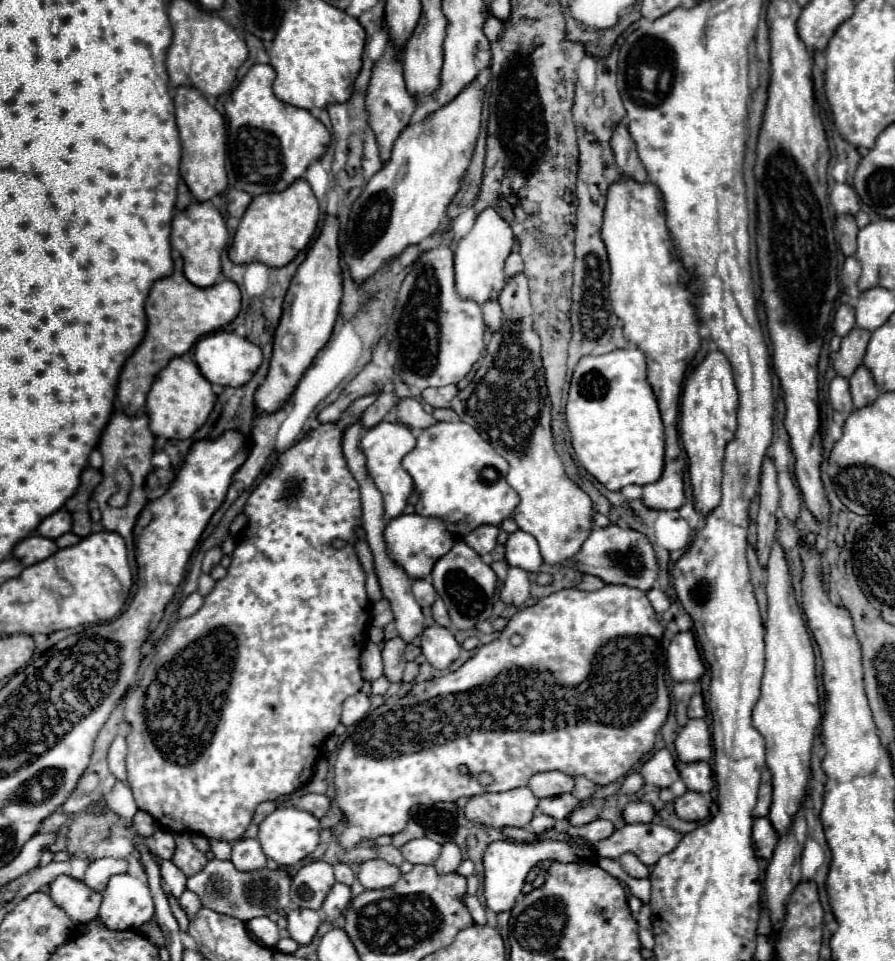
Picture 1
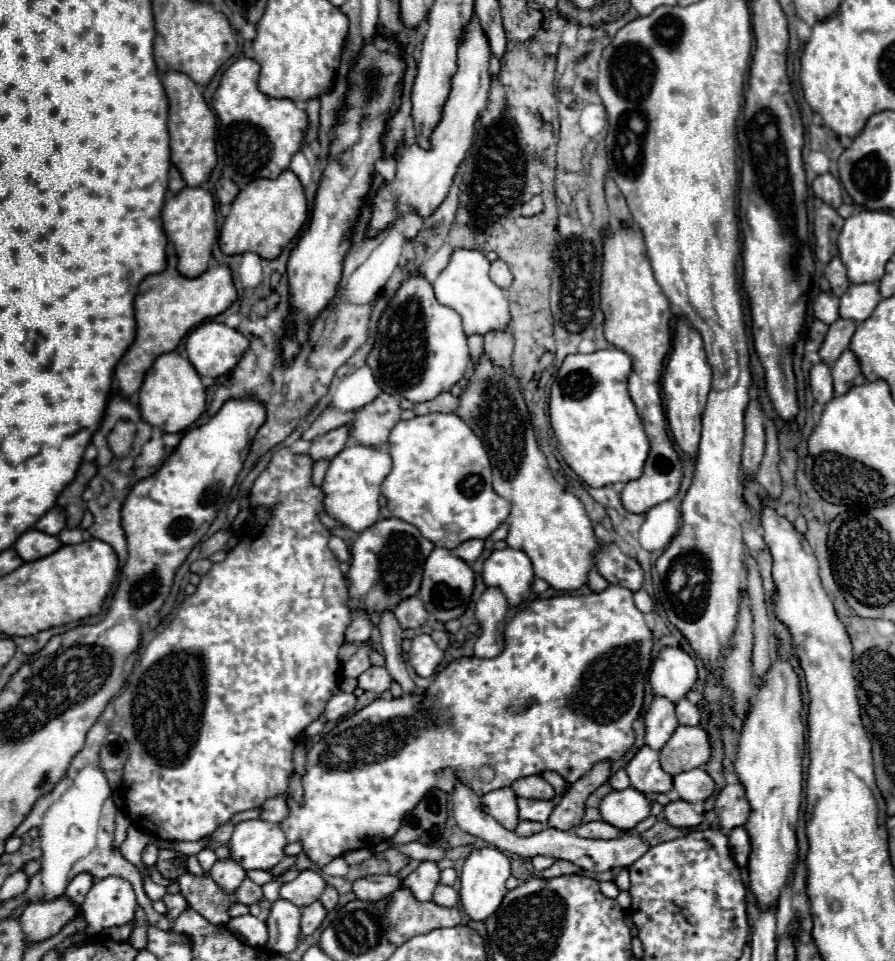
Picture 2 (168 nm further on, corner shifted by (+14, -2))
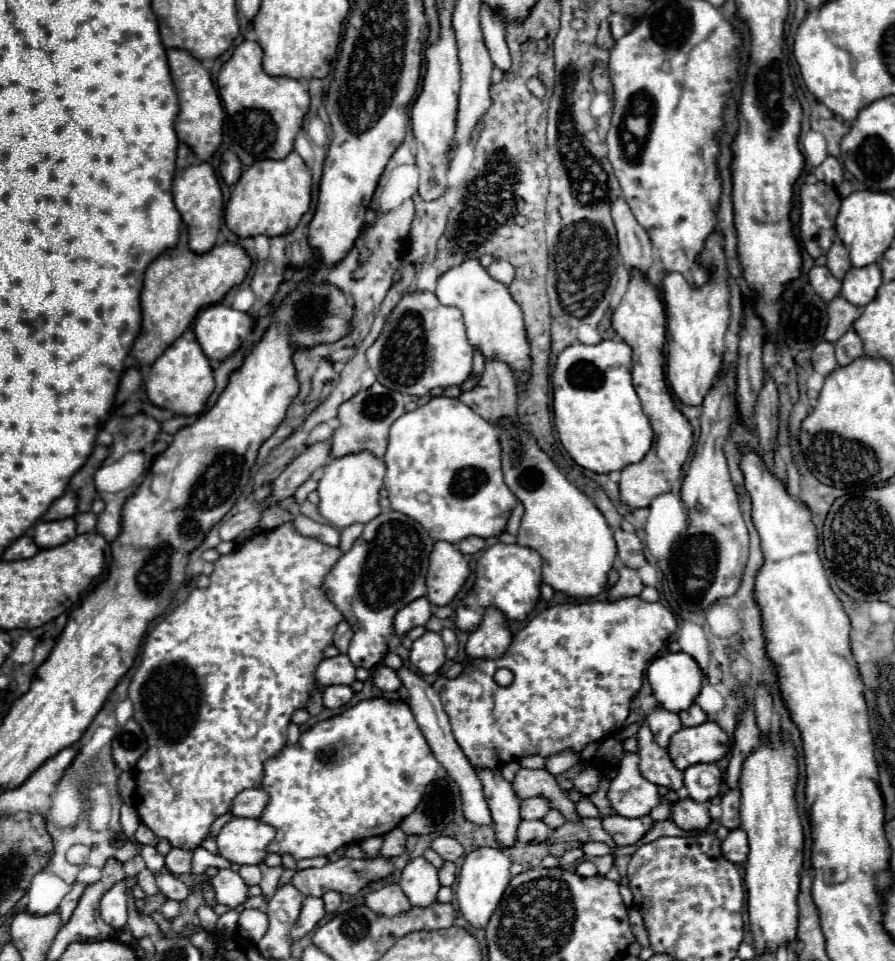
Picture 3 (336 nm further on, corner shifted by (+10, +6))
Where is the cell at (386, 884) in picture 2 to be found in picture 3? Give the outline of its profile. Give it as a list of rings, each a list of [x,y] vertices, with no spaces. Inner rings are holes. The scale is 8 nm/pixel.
[[[386,885],[378,891],[368,893],[366,897],[366,905],[376,911],[378,915],[386,915],[386,917],[396,917],[402,915],[406,911],[410,911],[410,903],[408,897],[404,895],[404,891],[398,885]]]

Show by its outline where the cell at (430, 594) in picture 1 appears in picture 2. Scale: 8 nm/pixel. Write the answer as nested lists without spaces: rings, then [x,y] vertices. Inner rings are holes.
[[[414,595],[412,599],[402,599],[394,607],[394,613],[396,613],[396,617],[404,629],[420,627],[420,625],[424,625],[424,621],[428,617],[428,611],[424,609],[424,603],[420,603],[418,595]]]

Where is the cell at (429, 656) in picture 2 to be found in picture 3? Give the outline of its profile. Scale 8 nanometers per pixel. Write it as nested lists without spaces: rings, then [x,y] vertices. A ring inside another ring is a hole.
[[[426,631],[420,639],[414,641],[410,649],[410,663],[422,673],[422,675],[432,675],[436,673],[446,661],[444,655],[444,643],[438,633]]]

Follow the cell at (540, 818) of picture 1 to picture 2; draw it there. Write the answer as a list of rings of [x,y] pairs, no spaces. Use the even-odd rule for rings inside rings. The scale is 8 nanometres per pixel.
[[[520,821],[518,823],[518,827],[514,829],[518,835],[524,835],[524,837],[528,837],[528,835],[534,835],[536,831],[542,831],[546,825],[544,823],[536,823],[536,821]]]

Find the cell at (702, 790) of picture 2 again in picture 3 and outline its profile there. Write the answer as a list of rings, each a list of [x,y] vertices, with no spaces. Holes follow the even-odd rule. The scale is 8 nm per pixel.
[[[698,763],[684,771],[684,787],[696,801],[710,801],[718,795],[722,773],[714,763]]]

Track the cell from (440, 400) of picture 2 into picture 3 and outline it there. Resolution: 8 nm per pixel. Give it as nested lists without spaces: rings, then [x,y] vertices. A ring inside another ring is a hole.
[[[488,359],[488,381],[476,385],[472,391],[460,395],[460,399],[476,411],[482,419],[498,423],[500,419],[516,421],[516,377],[506,363]]]

